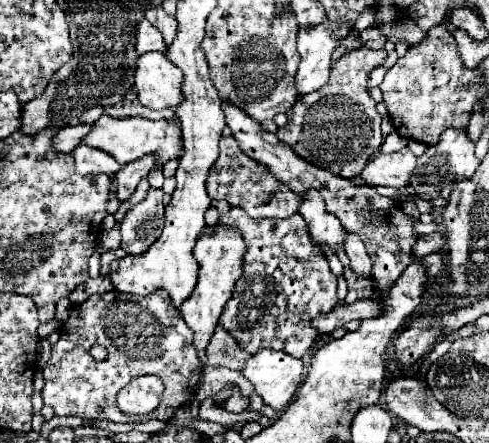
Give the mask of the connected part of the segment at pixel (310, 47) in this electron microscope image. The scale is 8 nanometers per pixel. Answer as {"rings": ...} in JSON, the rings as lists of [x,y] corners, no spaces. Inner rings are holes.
{"rings":[[[327,20],[325,24],[299,30],[297,52],[301,62],[295,74],[295,88],[299,94],[315,92],[329,80],[331,52],[337,48],[337,40],[345,38],[349,32],[351,28],[345,20]]]}

